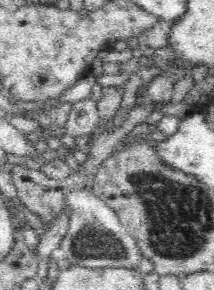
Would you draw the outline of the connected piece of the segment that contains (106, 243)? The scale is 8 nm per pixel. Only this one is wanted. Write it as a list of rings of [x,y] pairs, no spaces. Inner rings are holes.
[[[75,191],[67,197],[69,215],[69,231],[61,241],[65,259],[73,266],[89,269],[137,269],[141,267],[143,252],[137,240],[121,224],[118,215],[102,200],[89,191]]]

